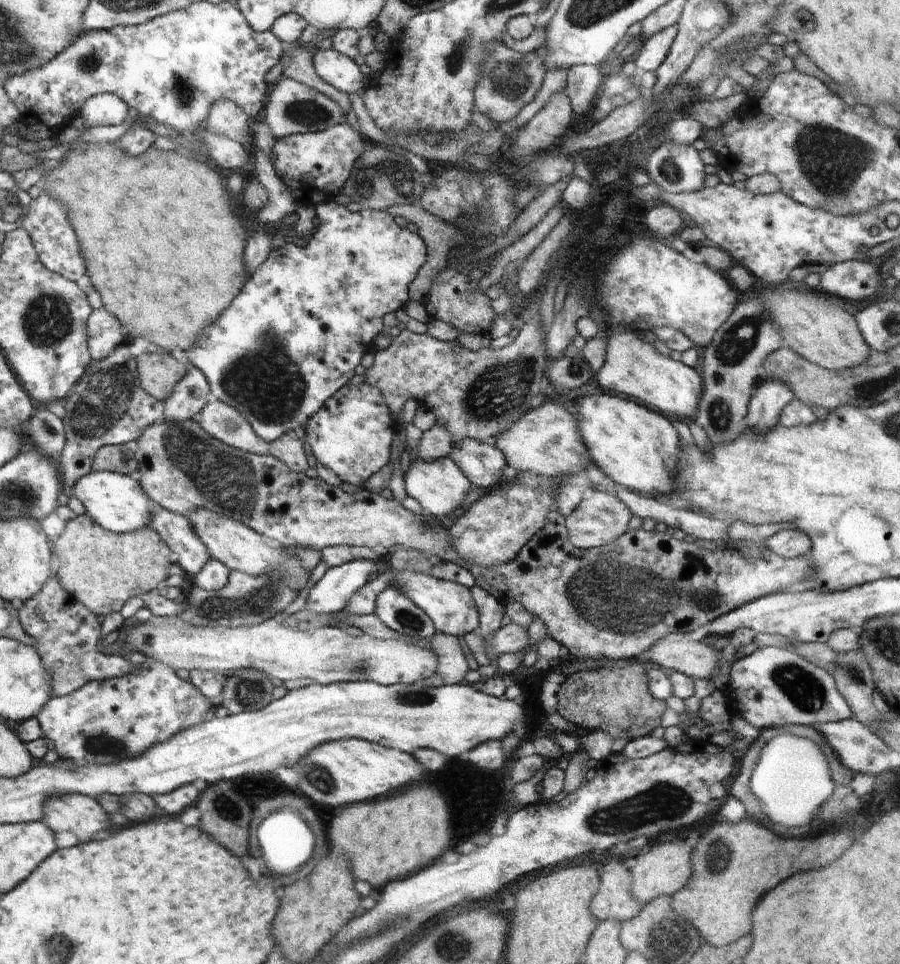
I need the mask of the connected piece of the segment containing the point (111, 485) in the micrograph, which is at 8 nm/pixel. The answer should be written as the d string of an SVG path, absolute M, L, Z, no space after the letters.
M92 470L78 479L70 494L82 502L86 513L97 521L98 526L105 527L114 534L134 532L144 526L149 526L152 520L154 502L146 494L141 483L127 475Z

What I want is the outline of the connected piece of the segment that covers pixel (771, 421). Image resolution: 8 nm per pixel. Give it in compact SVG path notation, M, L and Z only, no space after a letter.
M761 379L748 405L748 414L744 417L747 428L756 434L766 434L779 425L778 418L782 408L790 404L794 394L790 386L778 380Z

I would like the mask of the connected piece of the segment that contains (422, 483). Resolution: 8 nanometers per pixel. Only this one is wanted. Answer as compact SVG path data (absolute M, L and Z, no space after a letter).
M413 454L411 464L403 478L407 496L412 496L422 506L425 518L443 523L446 516L454 514L454 510L460 504L469 501L475 493L474 485L449 456L424 462Z

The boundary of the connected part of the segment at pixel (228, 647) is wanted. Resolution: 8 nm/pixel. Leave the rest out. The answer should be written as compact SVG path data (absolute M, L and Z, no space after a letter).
M156 616L153 622L144 622L138 626L130 626L123 629L126 635L125 642L132 646L132 650L162 662L164 666L169 666L172 670L184 669L188 672L193 670L215 671L222 674L232 674L234 670L242 668L252 668L264 672L270 679L300 680L308 678L318 684L334 684L336 682L354 682L356 680L366 680L382 684L384 686L394 684L414 684L423 678L432 676L438 670L438 656L435 650L428 650L426 645L420 641L411 641L407 639L390 640L378 639L370 635L352 636L346 632L346 629L329 626L318 628L318 630L294 630L288 628L283 623L274 621L262 623L259 625L250 625L242 627L228 626L192 626L190 622L182 622L178 617Z

